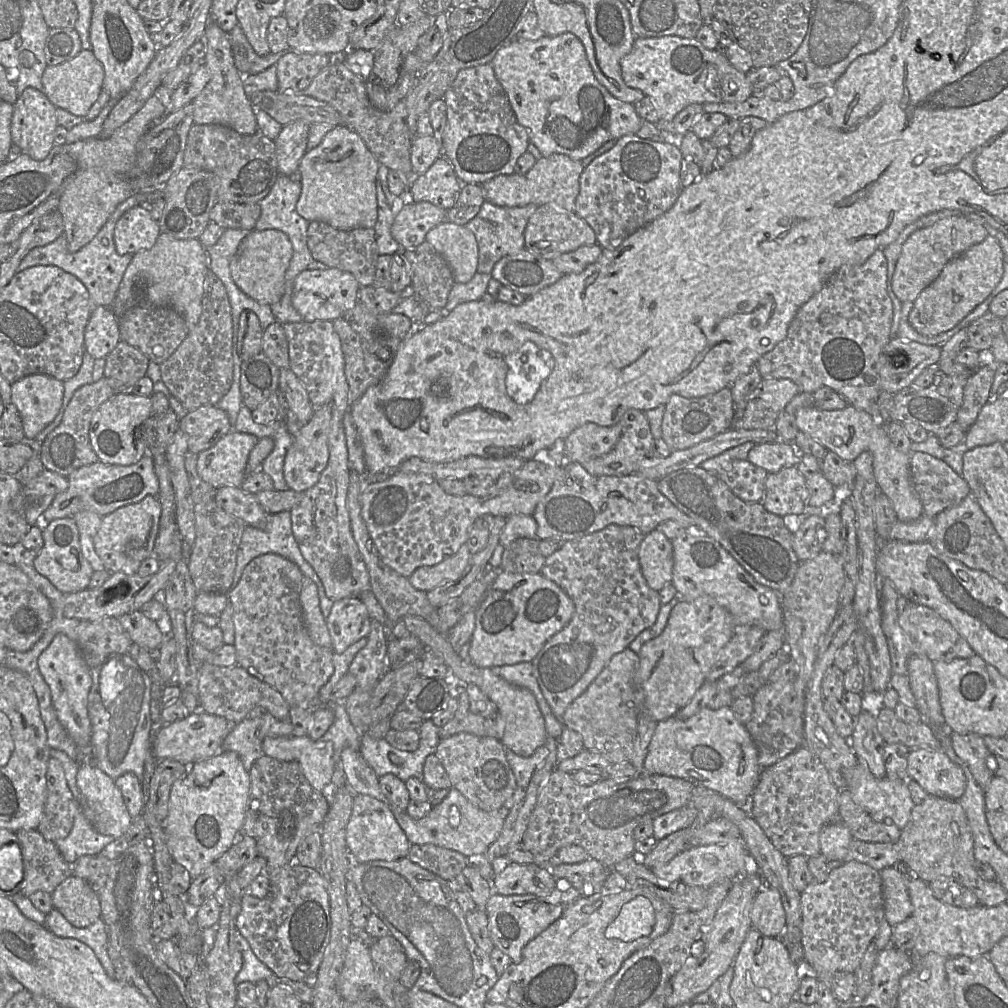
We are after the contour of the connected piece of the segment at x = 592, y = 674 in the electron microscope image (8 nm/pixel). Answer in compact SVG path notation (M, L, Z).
M610 524L602 530L596 531L581 538L567 540L565 544L553 554L545 558L545 563L541 571L539 572L547 579L554 582L559 586L573 601L575 606L574 614L568 624L563 627L559 632L554 634L542 647L539 653L532 661L534 676L543 692L543 695L549 704L554 716L562 720L562 716L567 707L580 696L587 687L595 680L595 678L601 673L601 671L609 663L610 659L617 653L623 651L629 646L629 644L637 637L637 635L644 629L652 626L658 616L661 602L659 599L659 592L650 588L641 572L638 550L639 546L644 538L644 534L639 530L630 526L620 526L616 524Z

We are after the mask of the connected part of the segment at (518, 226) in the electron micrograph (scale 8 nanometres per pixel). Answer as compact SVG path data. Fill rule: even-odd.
M485 200L478 214L465 226L474 234L478 245L478 273L491 274L495 263L502 257L514 254L524 246L524 229L538 206L500 207Z

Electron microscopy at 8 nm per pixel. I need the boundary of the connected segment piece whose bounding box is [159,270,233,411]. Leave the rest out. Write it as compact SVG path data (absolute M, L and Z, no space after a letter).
M210 270L202 298L202 311L196 326L160 366L161 378L169 392L188 410L216 405L233 382L233 324L231 306L221 280Z

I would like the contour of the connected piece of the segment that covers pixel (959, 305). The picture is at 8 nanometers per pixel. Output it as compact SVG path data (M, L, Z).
M988 235L982 242L950 260L940 275L920 292L909 314L909 323L925 336L952 329L991 294L1003 272L1002 248L994 236Z

